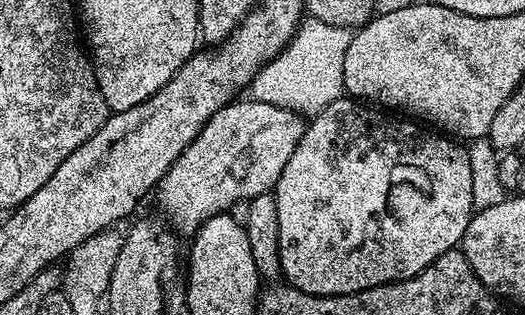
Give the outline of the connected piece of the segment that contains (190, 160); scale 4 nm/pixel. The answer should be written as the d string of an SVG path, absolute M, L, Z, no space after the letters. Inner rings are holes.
M235 99L216 111L162 176L156 190L158 209L175 234L193 235L208 219L229 213L232 203L271 192L304 135L308 121L303 114L272 103L242 100Z

